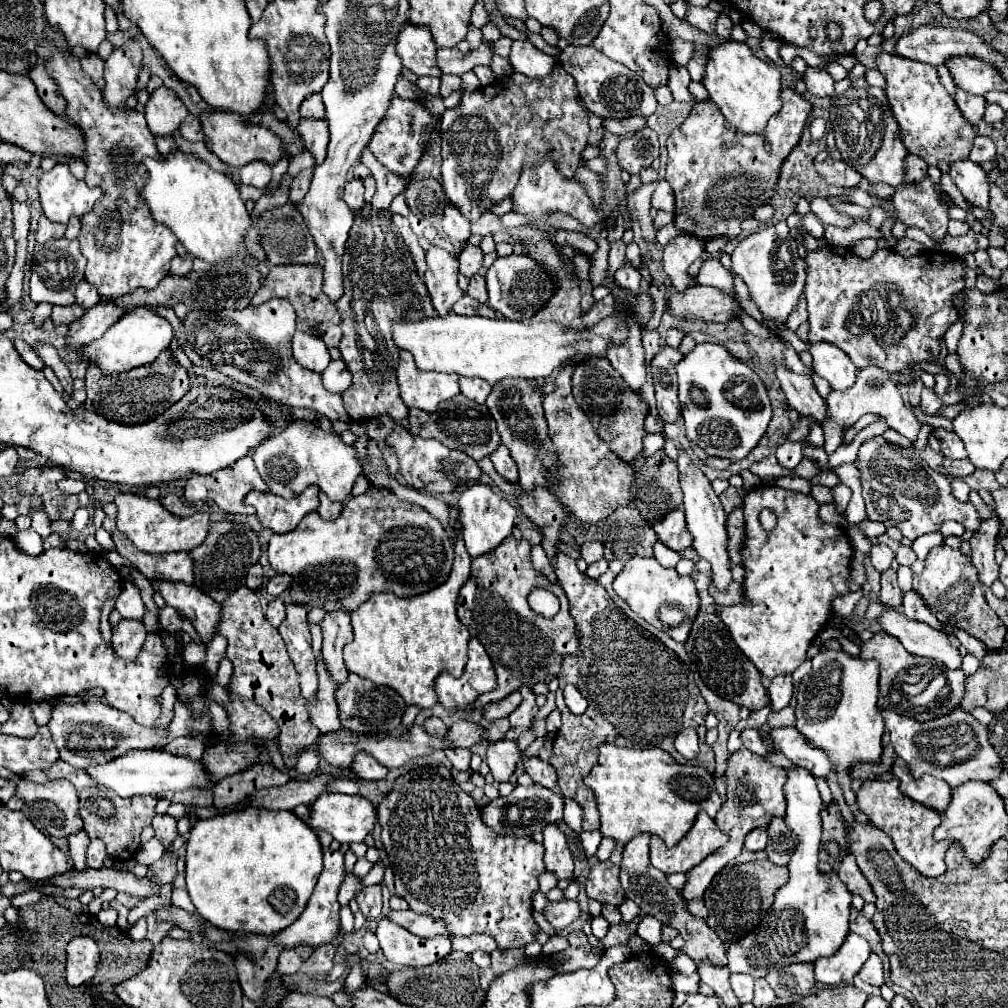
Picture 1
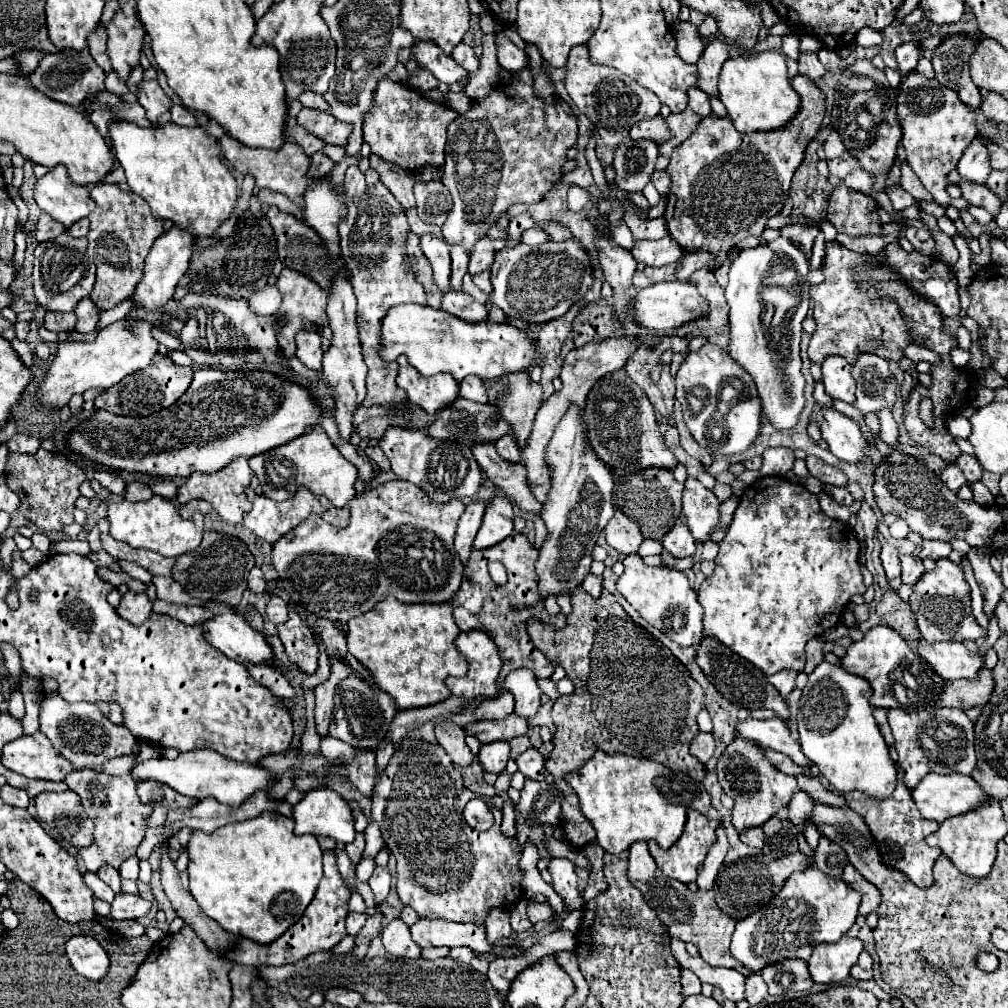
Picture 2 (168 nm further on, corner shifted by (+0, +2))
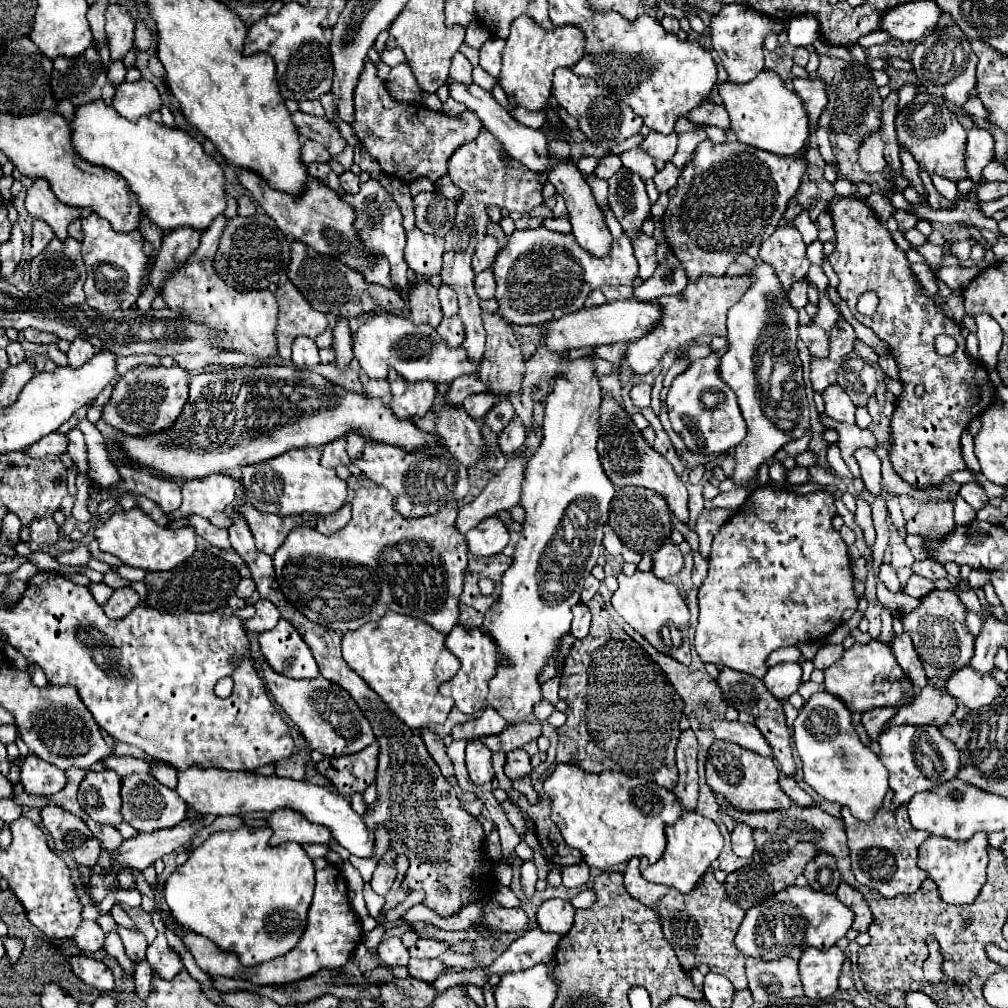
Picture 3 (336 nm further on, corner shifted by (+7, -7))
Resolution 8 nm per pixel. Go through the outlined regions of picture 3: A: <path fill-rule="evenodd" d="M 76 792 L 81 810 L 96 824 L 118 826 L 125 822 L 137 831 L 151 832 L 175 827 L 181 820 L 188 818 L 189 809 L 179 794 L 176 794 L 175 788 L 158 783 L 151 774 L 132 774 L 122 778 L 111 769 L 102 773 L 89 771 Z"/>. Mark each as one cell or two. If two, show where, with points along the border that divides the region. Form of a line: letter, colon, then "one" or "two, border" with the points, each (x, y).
A: two, border (122, 778), (119, 791), (121, 797), (120, 810), (123, 821)

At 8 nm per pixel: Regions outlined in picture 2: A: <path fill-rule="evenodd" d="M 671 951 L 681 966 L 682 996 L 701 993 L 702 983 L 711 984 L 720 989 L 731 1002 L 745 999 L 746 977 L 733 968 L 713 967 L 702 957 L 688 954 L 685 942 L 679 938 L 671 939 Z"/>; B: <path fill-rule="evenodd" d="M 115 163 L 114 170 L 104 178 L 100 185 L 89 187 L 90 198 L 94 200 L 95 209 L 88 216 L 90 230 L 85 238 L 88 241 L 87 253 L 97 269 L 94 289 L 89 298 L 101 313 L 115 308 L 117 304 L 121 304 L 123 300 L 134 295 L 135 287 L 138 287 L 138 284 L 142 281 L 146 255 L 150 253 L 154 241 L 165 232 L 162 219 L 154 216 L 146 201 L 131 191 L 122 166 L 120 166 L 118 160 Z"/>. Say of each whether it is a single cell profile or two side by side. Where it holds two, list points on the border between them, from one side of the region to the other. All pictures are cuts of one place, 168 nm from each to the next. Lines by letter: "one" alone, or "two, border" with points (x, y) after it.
A: two, border (681, 968), (690, 969), (702, 982)
B: two, border (102, 183), (115, 183), (123, 191), (130, 192)

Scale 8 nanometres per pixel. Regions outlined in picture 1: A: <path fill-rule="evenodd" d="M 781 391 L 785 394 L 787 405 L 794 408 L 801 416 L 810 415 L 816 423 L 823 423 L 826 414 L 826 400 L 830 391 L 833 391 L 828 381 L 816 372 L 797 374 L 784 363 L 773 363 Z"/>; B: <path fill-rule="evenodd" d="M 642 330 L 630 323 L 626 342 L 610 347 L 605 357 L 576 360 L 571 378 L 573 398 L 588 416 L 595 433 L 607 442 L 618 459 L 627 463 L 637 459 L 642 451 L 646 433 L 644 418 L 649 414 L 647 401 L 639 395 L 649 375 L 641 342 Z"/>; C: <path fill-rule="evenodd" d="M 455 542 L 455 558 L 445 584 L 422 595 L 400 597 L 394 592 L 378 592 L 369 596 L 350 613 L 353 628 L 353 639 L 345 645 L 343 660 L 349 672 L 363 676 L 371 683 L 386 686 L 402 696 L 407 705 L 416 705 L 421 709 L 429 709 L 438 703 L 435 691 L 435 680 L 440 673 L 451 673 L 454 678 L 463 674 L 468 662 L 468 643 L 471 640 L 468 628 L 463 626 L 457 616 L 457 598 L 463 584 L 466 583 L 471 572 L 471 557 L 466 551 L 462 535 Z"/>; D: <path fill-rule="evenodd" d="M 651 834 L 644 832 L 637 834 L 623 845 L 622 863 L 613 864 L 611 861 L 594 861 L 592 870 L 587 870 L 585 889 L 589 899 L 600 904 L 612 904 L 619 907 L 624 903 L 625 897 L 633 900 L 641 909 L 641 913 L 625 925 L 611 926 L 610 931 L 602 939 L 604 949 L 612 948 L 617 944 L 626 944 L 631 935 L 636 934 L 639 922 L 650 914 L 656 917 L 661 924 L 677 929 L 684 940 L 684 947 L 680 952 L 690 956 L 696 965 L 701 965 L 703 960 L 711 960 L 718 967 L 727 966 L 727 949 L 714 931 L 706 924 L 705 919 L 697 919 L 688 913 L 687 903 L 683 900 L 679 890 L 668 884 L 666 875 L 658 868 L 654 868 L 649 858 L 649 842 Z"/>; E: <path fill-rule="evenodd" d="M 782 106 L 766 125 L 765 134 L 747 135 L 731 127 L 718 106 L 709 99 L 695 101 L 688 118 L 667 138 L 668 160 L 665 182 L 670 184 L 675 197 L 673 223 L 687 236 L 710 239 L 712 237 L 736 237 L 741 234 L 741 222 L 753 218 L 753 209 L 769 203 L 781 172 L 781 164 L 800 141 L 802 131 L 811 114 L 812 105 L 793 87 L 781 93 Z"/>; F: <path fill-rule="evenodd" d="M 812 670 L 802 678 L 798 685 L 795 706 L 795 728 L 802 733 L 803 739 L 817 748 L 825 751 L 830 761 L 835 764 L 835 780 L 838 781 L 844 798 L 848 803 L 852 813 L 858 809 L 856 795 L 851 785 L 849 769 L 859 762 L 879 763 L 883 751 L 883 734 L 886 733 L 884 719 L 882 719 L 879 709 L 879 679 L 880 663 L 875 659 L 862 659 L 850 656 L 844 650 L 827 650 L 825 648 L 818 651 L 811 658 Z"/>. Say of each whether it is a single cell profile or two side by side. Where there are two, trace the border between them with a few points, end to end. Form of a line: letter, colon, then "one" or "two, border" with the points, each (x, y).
A: two, border (809, 375), (815, 389), (824, 399)
B: two, border (605, 356), (624, 382), (638, 393)
C: one
D: two, border (619, 865), (618, 878), (625, 896)
E: one
F: one

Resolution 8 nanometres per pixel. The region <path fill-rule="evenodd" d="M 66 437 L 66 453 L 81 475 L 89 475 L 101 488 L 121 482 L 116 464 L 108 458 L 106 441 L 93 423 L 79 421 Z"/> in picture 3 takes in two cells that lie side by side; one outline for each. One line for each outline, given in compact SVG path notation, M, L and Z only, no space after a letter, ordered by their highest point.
M87 419L79 421L76 426L81 429L85 438L90 480L95 480L101 488L121 482L119 470L108 458L106 441L96 426Z
M73 427L66 434L67 450L66 453L71 457L71 461L81 475L89 475L89 461L87 460L87 446L84 435L79 427Z

